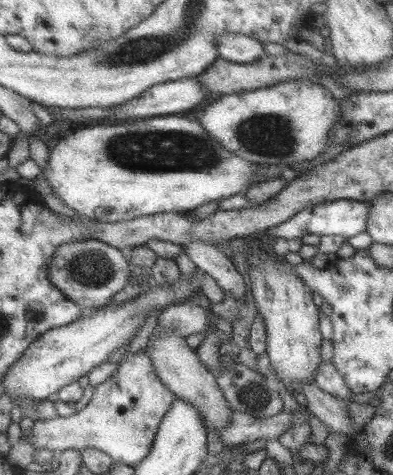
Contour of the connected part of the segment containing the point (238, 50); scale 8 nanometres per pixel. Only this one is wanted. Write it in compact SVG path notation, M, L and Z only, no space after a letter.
M220 33L219 50L220 58L236 64L258 61L264 55L259 39L238 33Z

